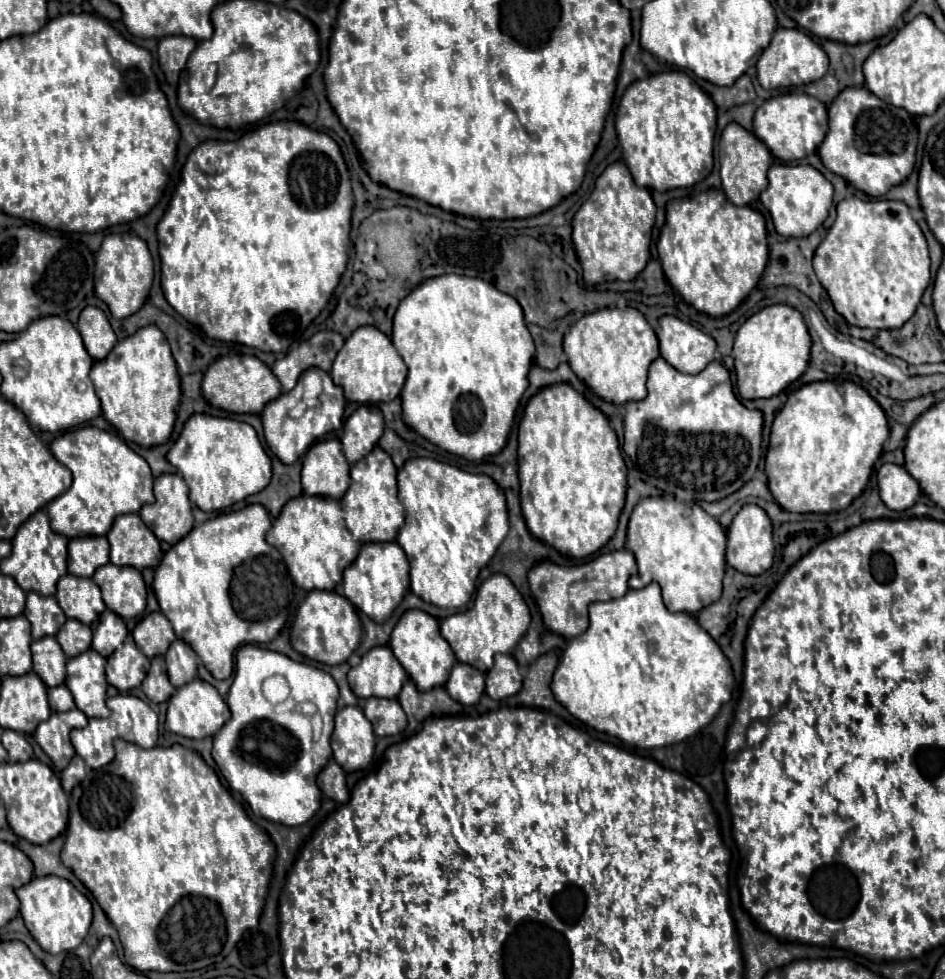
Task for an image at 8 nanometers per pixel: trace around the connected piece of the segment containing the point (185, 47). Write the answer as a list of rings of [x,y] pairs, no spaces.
[[[169,35],[159,41],[159,65],[169,85],[177,85],[179,73],[185,67],[195,45],[195,39],[183,35]]]

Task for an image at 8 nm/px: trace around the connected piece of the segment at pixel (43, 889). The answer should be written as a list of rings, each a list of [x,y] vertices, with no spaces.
[[[33,877],[31,883],[17,889],[21,901],[21,917],[33,939],[43,947],[43,951],[57,955],[61,951],[73,951],[79,947],[89,931],[93,911],[89,899],[79,893],[67,879],[61,877]]]

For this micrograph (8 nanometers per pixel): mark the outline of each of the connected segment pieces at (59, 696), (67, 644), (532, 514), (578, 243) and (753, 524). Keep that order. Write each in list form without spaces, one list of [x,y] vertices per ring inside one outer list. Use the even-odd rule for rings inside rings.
[[[59,685],[59,687],[51,687],[51,689],[47,689],[47,695],[49,695],[49,707],[51,707],[53,713],[75,709],[73,695],[71,695],[71,691],[69,691],[65,685]]]
[[[67,619],[67,623],[59,629],[59,633],[55,637],[67,657],[81,655],[83,651],[87,651],[91,647],[91,627],[79,623],[75,619]]]
[[[549,385],[529,399],[519,423],[519,482],[521,513],[527,529],[561,555],[573,559],[589,557],[613,537],[625,505],[627,467],[607,417],[571,385]]]
[[[625,163],[609,165],[605,173],[597,179],[597,185],[591,197],[573,217],[573,245],[577,251],[579,263],[583,265],[583,281],[587,285],[597,285],[601,281],[617,281],[617,279],[633,281],[645,269],[649,261],[649,243],[651,243],[653,225],[655,225],[655,203],[651,199],[651,193],[635,185]]]
[[[745,505],[727,529],[727,563],[745,575],[761,575],[773,565],[773,555],[775,543],[767,513],[757,505]]]

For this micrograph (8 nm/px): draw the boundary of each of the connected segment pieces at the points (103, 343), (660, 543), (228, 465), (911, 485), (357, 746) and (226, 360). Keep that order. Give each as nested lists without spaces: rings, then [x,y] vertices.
[[[85,307],[79,315],[77,329],[93,361],[105,359],[107,351],[111,351],[111,347],[117,343],[117,337],[107,321],[107,315],[99,307]]]
[[[645,497],[641,499],[629,519],[625,549],[633,551],[637,559],[637,579],[629,585],[641,589],[651,581],[657,581],[663,589],[663,603],[669,611],[699,613],[703,607],[715,603],[721,597],[723,575],[725,575],[725,531],[709,513],[705,513],[697,503],[681,503],[667,497]]]
[[[193,415],[183,427],[181,437],[167,453],[167,461],[189,485],[189,499],[201,511],[217,511],[259,493],[271,481],[271,461],[247,423],[211,415]]]
[[[885,463],[877,471],[877,481],[879,481],[881,501],[891,511],[909,509],[915,503],[917,495],[921,493],[919,483],[907,473],[907,469],[899,467],[895,463]]]
[[[343,707],[335,715],[333,759],[347,771],[365,769],[375,751],[375,733],[371,721],[359,707]]]
[[[233,355],[233,357],[221,357],[209,365],[209,369],[203,375],[201,395],[217,409],[239,415],[243,413],[259,415],[263,407],[271,403],[271,399],[277,399],[281,395],[281,383],[275,379],[273,371],[257,357]]]

